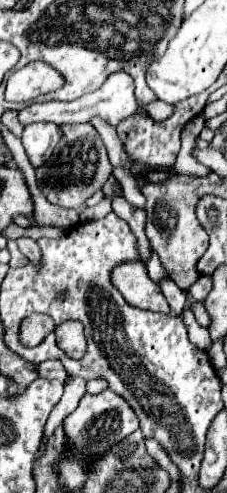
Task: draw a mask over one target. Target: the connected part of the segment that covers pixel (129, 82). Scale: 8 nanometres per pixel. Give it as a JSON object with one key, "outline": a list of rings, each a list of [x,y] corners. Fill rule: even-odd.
{"outline":[[[117,71],[111,77],[107,77],[107,81],[103,83],[103,87],[99,91],[83,95],[71,103],[49,101],[49,103],[33,103],[33,105],[25,107],[23,111],[19,111],[19,121],[23,125],[37,123],[37,121],[51,121],[51,123],[61,125],[61,123],[87,123],[93,115],[99,115],[101,119],[109,121],[111,125],[117,125],[121,119],[127,119],[135,113],[137,113],[137,101],[133,95],[133,79],[131,79],[131,75]]]}

